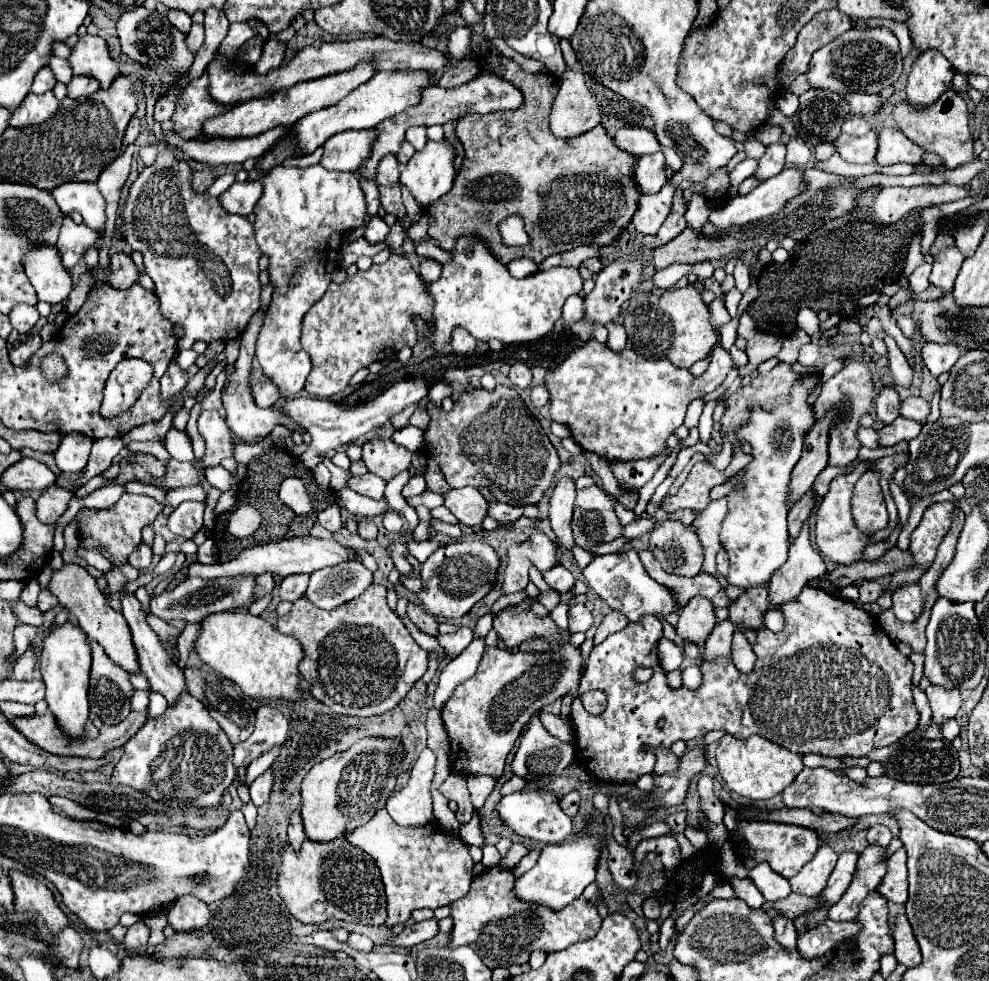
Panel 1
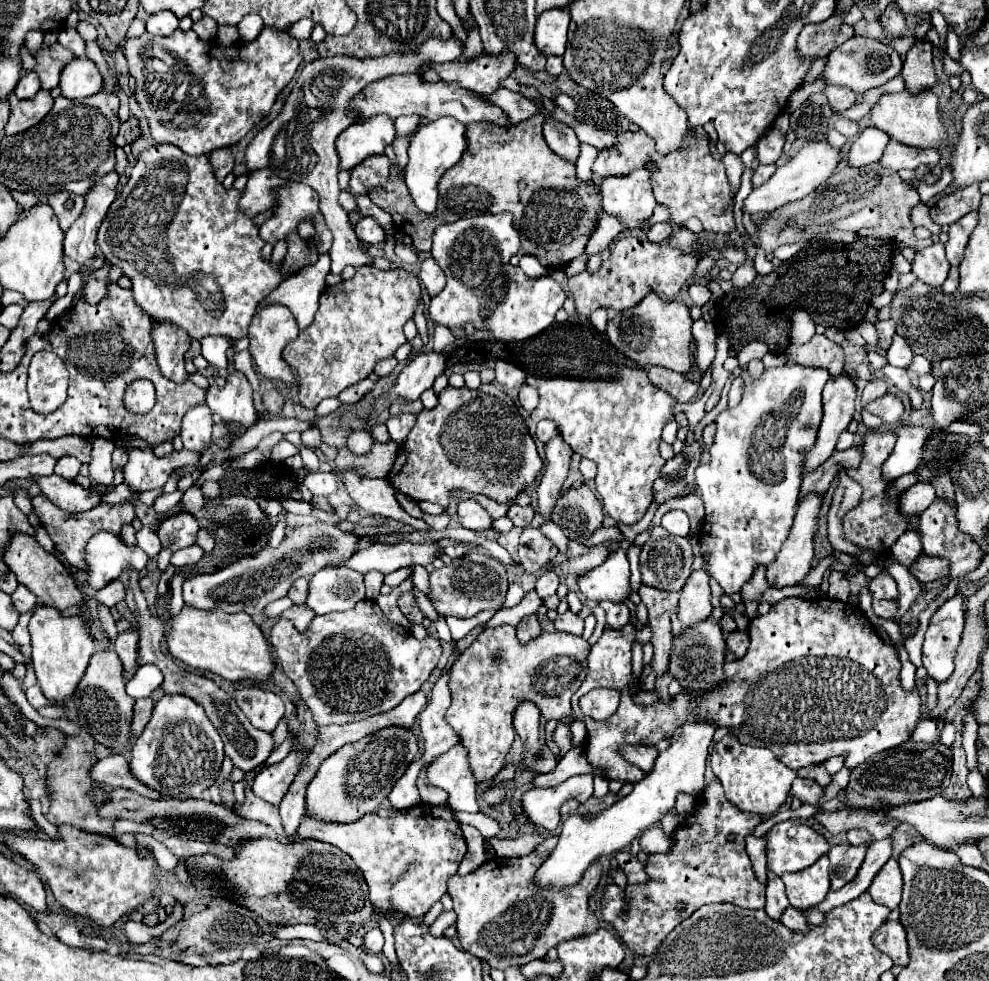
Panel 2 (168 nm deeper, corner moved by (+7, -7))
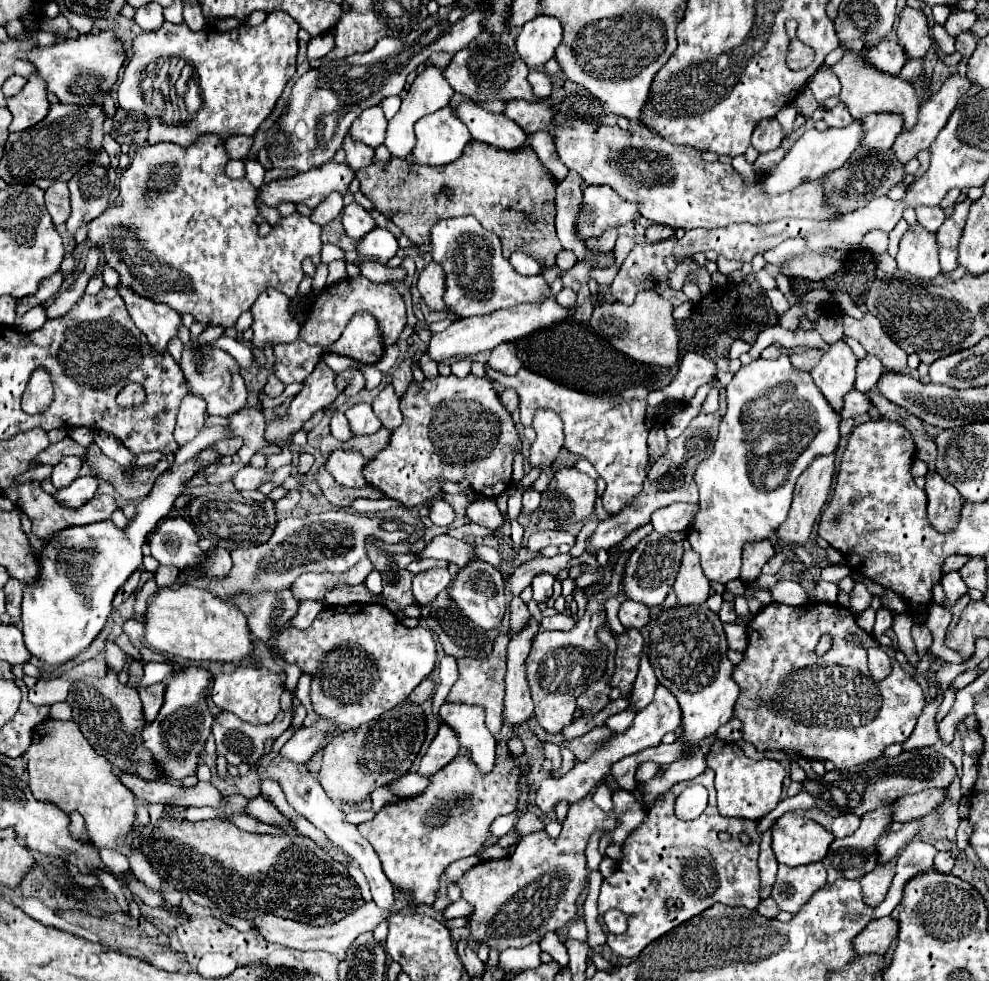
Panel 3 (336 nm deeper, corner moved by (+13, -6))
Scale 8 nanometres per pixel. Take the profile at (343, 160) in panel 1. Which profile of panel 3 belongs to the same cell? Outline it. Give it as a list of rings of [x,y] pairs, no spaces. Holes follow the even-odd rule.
[[[372,106],[372,108],[366,108],[366,112],[362,112],[362,116],[354,120],[350,134],[354,136],[354,140],[360,140],[372,148],[378,148],[386,138],[386,124],[388,122],[380,106]]]

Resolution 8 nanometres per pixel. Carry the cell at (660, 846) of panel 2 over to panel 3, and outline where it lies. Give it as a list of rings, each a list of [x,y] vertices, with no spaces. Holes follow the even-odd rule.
[[[580,800],[570,806],[570,814],[566,816],[564,828],[558,838],[550,838],[544,830],[526,834],[520,838],[520,842],[516,844],[510,856],[500,860],[480,862],[478,866],[470,868],[456,884],[462,888],[462,898],[476,908],[468,924],[472,932],[472,940],[486,942],[490,948],[498,948],[502,952],[506,948],[522,948],[530,942],[540,942],[546,932],[556,932],[558,928],[570,924],[578,914],[576,898],[584,890],[588,878],[586,856],[584,856],[588,838],[598,828],[612,832],[614,826],[616,826],[614,812],[604,814],[592,800]]]

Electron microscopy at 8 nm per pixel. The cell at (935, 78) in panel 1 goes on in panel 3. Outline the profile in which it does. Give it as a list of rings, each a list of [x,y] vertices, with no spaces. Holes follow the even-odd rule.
[[[906,6],[900,12],[896,36],[898,36],[898,42],[904,46],[908,58],[924,58],[932,44],[928,36],[928,26],[926,26],[926,14],[922,10]]]

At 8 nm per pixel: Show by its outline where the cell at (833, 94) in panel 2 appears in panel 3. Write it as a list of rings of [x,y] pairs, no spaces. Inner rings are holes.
[[[826,64],[820,66],[820,70],[810,78],[808,86],[810,86],[810,90],[812,90],[812,94],[816,96],[818,102],[840,94],[840,80]]]

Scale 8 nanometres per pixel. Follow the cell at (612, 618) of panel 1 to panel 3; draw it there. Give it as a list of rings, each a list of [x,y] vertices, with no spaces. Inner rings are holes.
[[[624,600],[620,604],[620,612],[618,618],[622,622],[624,628],[638,628],[642,630],[646,626],[646,622],[650,622],[650,608],[646,604],[638,604],[632,600]]]

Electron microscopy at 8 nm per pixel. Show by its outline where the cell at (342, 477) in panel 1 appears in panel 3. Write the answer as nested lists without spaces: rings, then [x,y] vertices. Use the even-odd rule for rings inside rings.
[[[270,374],[270,376],[268,376],[268,382],[266,382],[266,386],[264,386],[264,394],[270,396],[270,398],[276,398],[276,396],[282,394],[284,388],[286,388],[286,386],[282,384],[282,380],[276,378],[276,374]]]

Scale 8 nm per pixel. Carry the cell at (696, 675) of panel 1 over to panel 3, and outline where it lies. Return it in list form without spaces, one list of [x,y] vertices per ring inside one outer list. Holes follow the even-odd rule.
[[[658,686],[656,688],[656,694],[654,694],[654,700],[636,714],[632,726],[622,732],[622,734],[612,734],[606,742],[602,742],[602,746],[584,762],[576,762],[574,768],[562,776],[562,778],[546,778],[542,784],[540,784],[540,790],[536,794],[536,804],[544,810],[544,812],[550,812],[554,810],[554,804],[558,800],[570,800],[570,802],[578,802],[582,800],[594,786],[598,786],[598,782],[602,782],[608,774],[610,774],[610,766],[630,754],[636,754],[644,748],[654,748],[660,744],[662,736],[668,734],[668,732],[674,732],[680,724],[682,724],[682,710],[678,706],[678,700],[674,698],[674,694],[670,690],[666,690],[664,686]]]

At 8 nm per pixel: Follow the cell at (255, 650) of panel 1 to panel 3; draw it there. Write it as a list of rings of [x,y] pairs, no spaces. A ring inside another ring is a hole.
[[[194,586],[158,588],[148,604],[144,628],[144,642],[150,648],[186,660],[240,662],[252,654],[252,640],[244,614],[230,602]]]

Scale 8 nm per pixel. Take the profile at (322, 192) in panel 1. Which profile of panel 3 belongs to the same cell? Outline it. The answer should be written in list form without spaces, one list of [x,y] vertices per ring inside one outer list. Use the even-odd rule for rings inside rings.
[[[266,290],[252,306],[254,314],[254,346],[264,348],[266,342],[294,342],[298,340],[300,324],[290,316],[290,298],[278,290]]]

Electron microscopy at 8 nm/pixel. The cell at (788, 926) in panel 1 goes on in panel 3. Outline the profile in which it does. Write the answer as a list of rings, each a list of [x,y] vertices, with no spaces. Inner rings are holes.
[[[772,828],[762,834],[758,864],[760,864],[760,880],[762,880],[760,898],[768,898],[770,890],[772,890],[772,884],[776,880],[776,868],[778,868],[778,862],[776,862],[774,852],[772,852]]]

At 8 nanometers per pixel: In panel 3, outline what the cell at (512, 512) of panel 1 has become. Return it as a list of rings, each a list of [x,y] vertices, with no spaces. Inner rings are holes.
[[[534,488],[532,490],[526,490],[524,492],[524,512],[526,514],[530,514],[530,512],[534,512],[534,510],[538,510],[538,504],[540,504],[540,492],[536,492]]]

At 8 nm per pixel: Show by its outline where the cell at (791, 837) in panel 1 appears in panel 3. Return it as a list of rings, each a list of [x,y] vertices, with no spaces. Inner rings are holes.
[[[786,812],[772,830],[772,850],[780,864],[812,864],[826,856],[834,836],[822,824]]]

